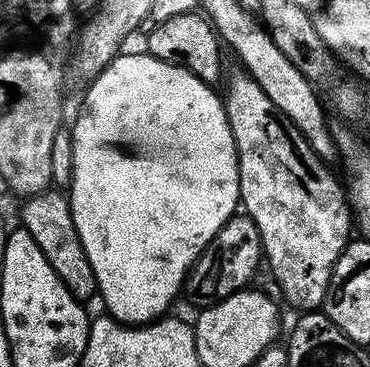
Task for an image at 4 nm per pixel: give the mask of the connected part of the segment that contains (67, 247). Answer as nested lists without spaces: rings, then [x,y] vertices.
[[[46,191],[26,196],[24,201],[20,228],[26,229],[31,239],[39,243],[39,251],[43,251],[47,263],[51,263],[55,275],[63,279],[63,287],[71,291],[74,299],[82,303],[88,302],[88,297],[97,293],[97,280],[95,271],[91,271],[91,259],[87,259],[87,251],[83,251],[83,239],[79,239],[79,231],[75,231],[73,208],[69,206],[68,196],[61,191]]]

